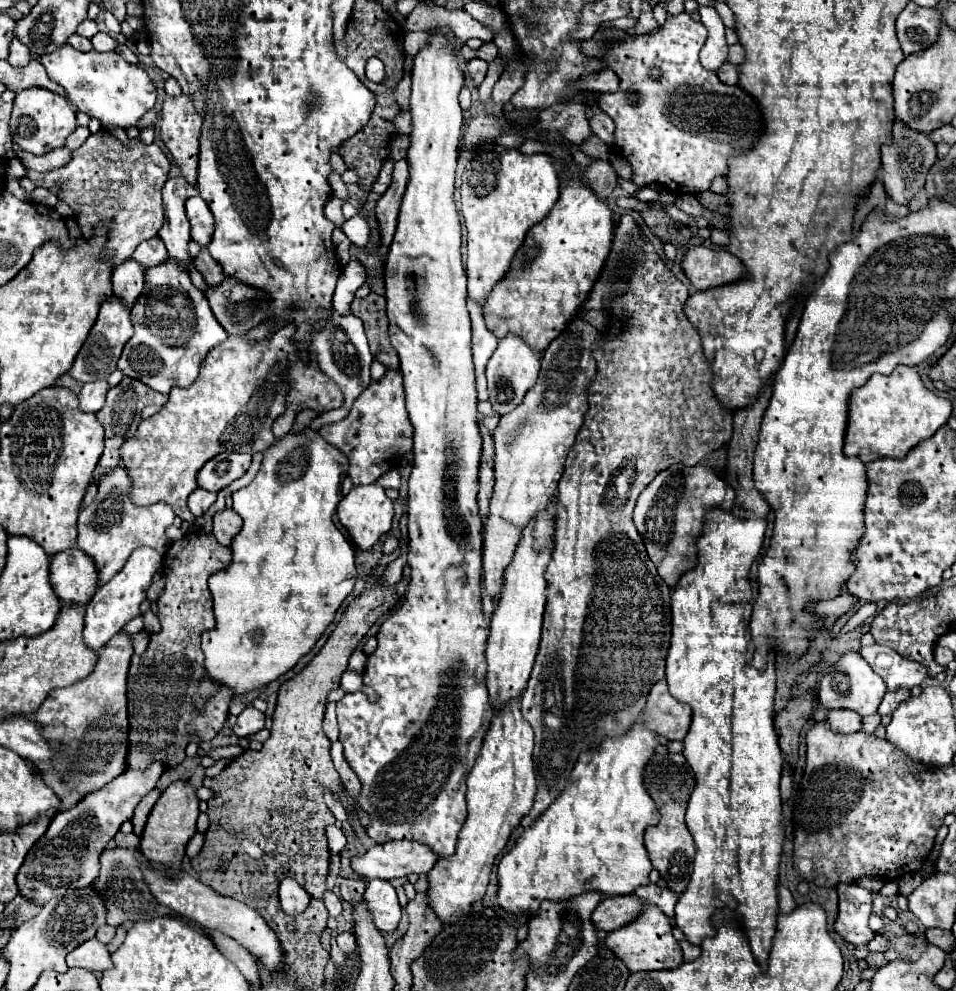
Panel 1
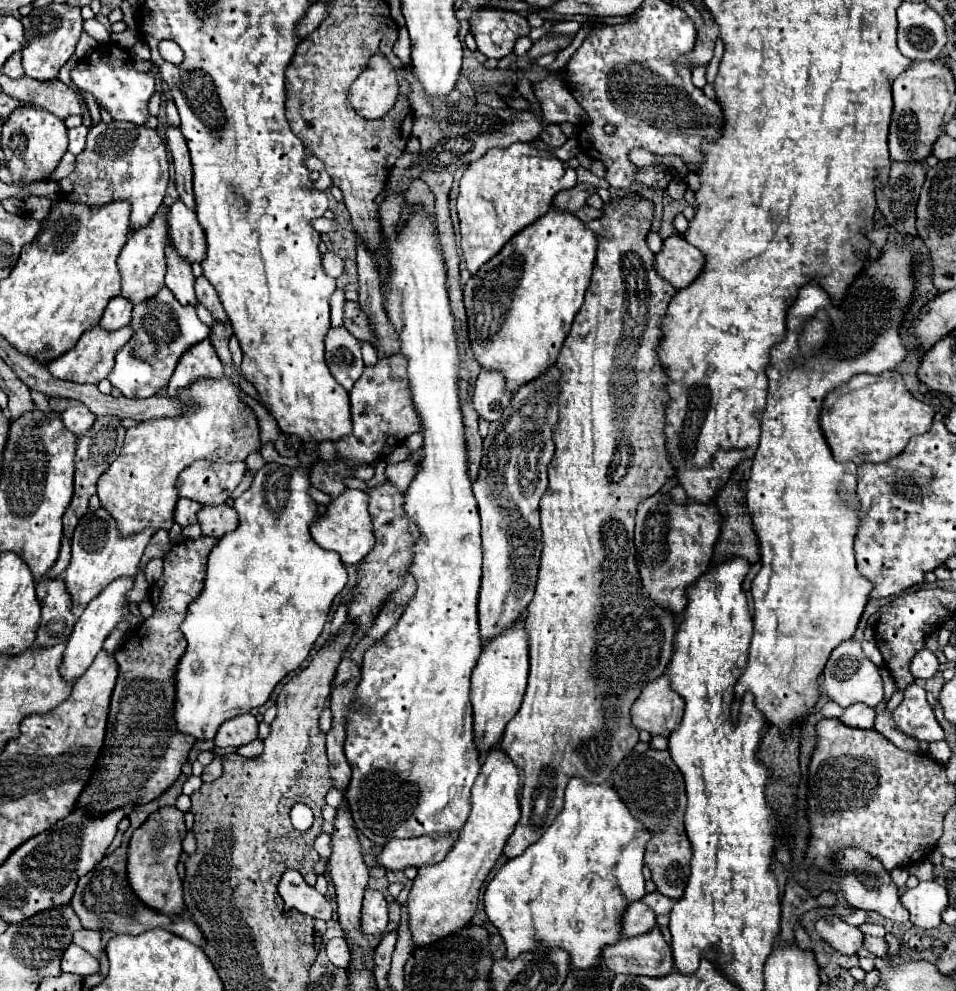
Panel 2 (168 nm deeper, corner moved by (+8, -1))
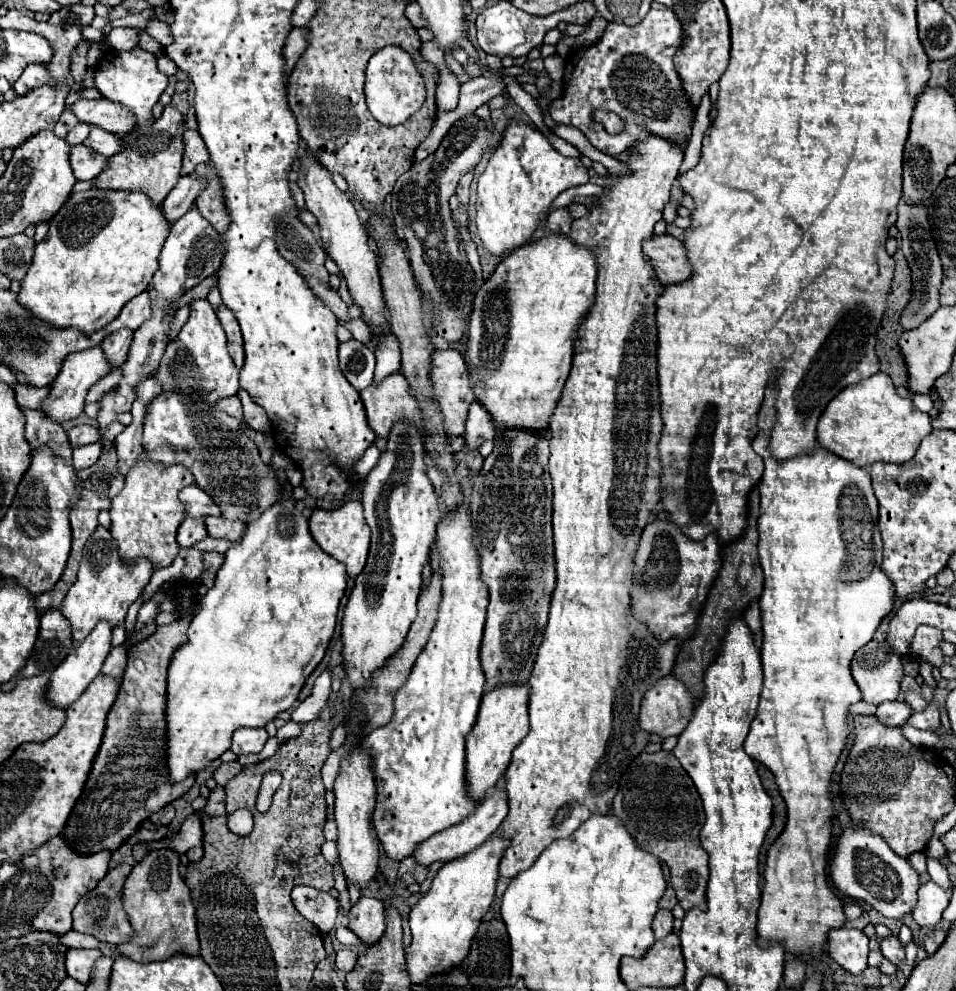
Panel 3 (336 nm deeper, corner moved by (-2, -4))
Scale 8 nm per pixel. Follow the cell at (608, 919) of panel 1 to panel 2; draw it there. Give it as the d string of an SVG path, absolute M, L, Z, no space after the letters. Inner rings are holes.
M633 902L629 904L625 916L623 916L623 936L641 936L647 934L655 926L655 912L643 904L643 902Z

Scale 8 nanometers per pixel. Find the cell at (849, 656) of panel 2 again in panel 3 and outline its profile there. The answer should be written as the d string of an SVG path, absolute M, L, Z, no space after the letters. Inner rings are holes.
M869 641L851 661L853 681L861 689L863 701L873 705L897 699L901 673L901 657L895 655L885 641Z

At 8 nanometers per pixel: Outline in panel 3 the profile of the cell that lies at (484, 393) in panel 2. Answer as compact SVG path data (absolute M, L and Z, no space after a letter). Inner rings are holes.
M473 401L469 407L467 423L465 423L465 443L471 449L477 449L477 447L481 447L483 441L495 439L495 437L497 437L497 425L495 425L493 417L481 403Z

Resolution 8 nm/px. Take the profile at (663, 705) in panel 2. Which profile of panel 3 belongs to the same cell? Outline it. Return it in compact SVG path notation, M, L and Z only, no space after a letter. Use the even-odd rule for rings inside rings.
M669 675L657 681L641 701L639 725L647 733L659 737L677 737L689 723L693 715L693 695L685 683Z

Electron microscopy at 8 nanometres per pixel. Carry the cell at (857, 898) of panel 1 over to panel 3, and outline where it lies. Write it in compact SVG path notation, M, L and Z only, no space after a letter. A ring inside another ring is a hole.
M847 927L831 929L827 945L833 961L837 961L845 971L857 975L869 967L867 965L869 939L863 931L847 929Z

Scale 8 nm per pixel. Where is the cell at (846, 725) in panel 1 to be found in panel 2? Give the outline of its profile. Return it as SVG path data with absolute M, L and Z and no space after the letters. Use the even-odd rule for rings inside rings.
M853 704L849 708L845 708L845 714L841 716L841 722L851 726L851 728L873 728L877 718L875 708L867 708L863 704Z

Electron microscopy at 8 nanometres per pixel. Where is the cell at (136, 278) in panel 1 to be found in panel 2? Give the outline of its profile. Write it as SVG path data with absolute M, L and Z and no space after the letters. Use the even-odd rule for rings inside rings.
M117 296L107 304L99 326L103 326L103 330L105 328L107 330L119 330L119 328L127 326L129 322L131 322L131 302Z

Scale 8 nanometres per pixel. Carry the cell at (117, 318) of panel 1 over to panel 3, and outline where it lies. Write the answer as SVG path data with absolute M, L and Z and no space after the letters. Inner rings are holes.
M97 345L97 347L91 347L91 349L85 349L85 351L77 351L77 353L69 353L63 361L63 367L57 375L57 379L53 381L51 385L51 393L49 397L45 399L45 405L41 407L41 411L49 413L49 417L57 417L57 421L69 421L69 419L75 419L81 411L83 411L83 405L85 405L85 395L87 391L97 383L101 381L105 375L109 375L109 371L113 369L111 361L105 357L103 349Z

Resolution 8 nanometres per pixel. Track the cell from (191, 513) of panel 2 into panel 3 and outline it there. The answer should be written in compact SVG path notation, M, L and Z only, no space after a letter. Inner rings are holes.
M185 517L185 521L179 525L177 541L181 547L193 547L197 541L203 541L207 537L207 529L201 517Z

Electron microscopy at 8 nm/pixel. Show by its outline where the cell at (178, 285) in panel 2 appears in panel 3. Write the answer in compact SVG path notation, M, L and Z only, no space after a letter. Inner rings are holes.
M207 299L191 301L189 321L167 345L159 373L161 381L165 381L165 393L149 405L143 423L143 447L153 461L163 461L165 465L183 463L195 475L195 483L217 499L227 519L249 523L273 505L277 497L291 495L291 485L277 493L277 475L259 459L255 443L239 431L243 423L213 409L213 401L237 393L239 369L227 353L225 331Z

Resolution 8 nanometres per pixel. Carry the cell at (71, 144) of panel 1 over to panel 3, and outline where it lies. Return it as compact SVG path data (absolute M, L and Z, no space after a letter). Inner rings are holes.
M93 127L93 129L91 129L91 133L89 133L89 137L83 141L83 145L87 145L89 149L93 149L95 153L105 155L105 157L111 157L113 153L117 153L117 151L123 149L121 143L119 143L119 139L117 139L117 135L109 133L109 131L103 131L103 129L99 129L99 127Z

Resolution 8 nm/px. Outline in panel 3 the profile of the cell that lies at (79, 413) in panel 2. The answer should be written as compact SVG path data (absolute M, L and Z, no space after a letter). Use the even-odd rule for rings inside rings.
M75 425L69 431L69 441L71 445L85 445L85 443L95 443L99 441L99 429L95 425Z

